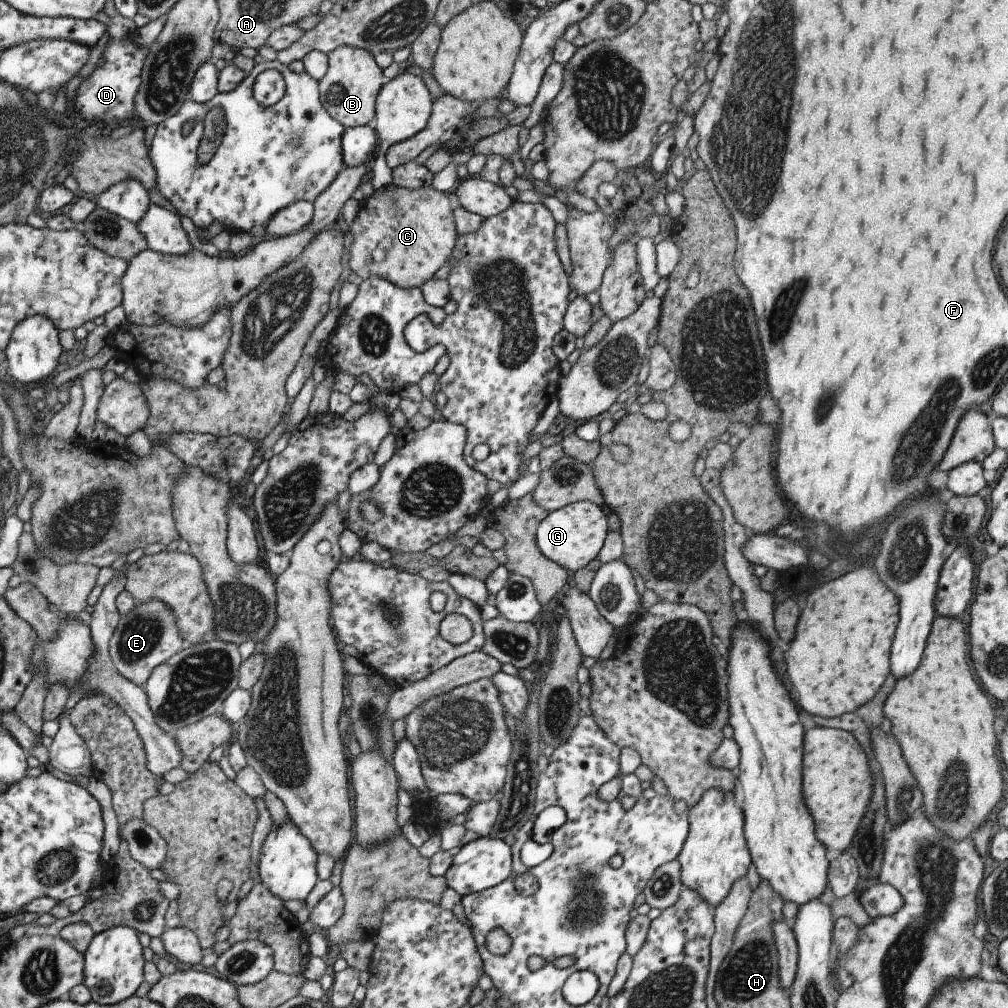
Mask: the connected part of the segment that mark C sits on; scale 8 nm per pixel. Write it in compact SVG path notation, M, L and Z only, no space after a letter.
M391 185L374 191L361 202L355 219L348 225L351 246L345 250L345 255L349 259L349 269L357 275L357 281L378 277L403 289L420 288L429 281L446 264L456 240L452 206L453 201L449 194L434 190L431 186L407 190Z

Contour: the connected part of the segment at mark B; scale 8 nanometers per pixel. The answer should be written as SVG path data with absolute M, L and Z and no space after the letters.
M344 45L329 52L326 58L327 71L317 81L321 107L343 128L372 124L375 100L383 85L382 70L376 66L374 56L364 49Z

